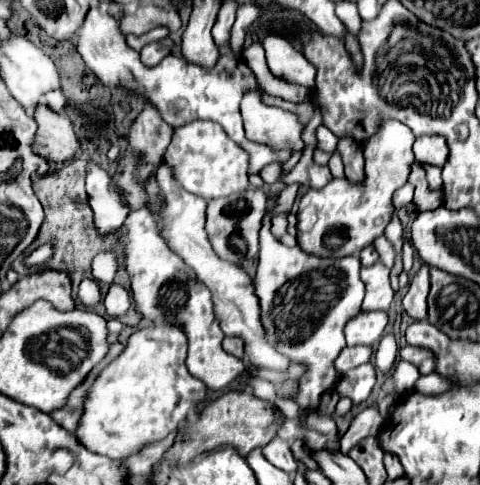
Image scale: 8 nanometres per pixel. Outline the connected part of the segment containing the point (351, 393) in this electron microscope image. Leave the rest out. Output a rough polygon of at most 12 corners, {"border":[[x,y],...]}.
{"border":[[371,363],[355,367],[337,383],[337,393],[363,403],[377,383]]}

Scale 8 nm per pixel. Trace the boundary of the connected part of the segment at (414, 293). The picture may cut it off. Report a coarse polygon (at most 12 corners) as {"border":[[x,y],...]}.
{"border":[[423,265],[403,297],[413,319],[427,319],[429,267]]}

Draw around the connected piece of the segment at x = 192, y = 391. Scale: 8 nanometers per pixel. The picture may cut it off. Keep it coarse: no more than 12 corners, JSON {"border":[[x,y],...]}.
{"border":[[135,331],[97,375],[75,437],[127,459],[207,399],[187,337]]}

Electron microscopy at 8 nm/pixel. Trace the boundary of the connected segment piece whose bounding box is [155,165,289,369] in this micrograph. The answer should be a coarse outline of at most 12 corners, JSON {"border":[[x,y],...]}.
{"border":[[157,169],[161,237],[211,289],[225,335],[251,363],[285,369],[265,343],[251,275],[219,259],[203,197]]}

